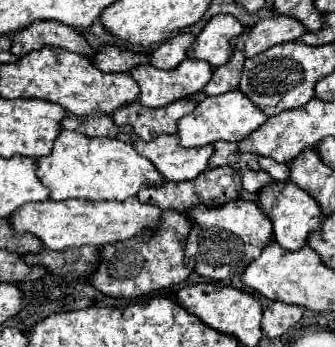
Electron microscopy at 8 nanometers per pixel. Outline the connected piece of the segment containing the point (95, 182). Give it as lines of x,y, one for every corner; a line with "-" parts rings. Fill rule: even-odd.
63,130
55,138
53,152
37,160
37,174
41,182
51,190
53,200
117,200
123,202
137,196
143,186
161,186
167,182
155,166
137,154
133,144
111,138
87,138
79,132

